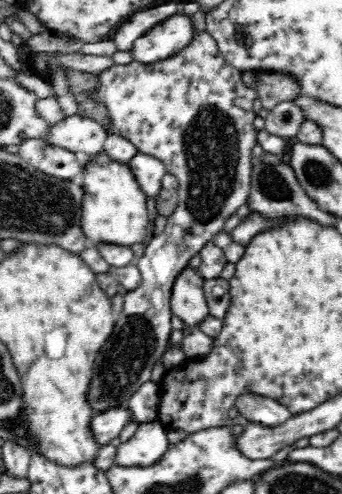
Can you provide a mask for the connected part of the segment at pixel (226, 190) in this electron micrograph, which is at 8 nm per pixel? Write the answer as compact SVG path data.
M197 32L191 45L187 45L183 51L177 53L173 57L169 57L167 60L159 61L158 63L153 64L143 64L137 61L132 61L127 63L127 65L113 65L111 69L107 69L105 72L99 73L99 83L98 90L95 93L95 98L107 108L109 112L109 117L112 120L112 124L116 127L117 134L123 136L125 139L128 139L131 143L135 144L135 147L139 152L143 154L149 154L157 159L160 159L165 165L166 173L169 173L171 176L177 178L178 183L178 198L177 207L175 211L169 215L166 221L165 228L162 233L158 236L153 236L153 239L149 244L146 245L144 249L144 254L141 258L136 260L136 266L140 269L140 274L142 277L142 282L139 284L137 289L127 292L124 295L124 304L123 311L121 315L117 317L113 331L108 337L108 340L105 341L104 347L98 351L94 366L92 378L90 381L90 386L88 387L88 404L93 411L103 412L111 407L121 407L121 405L128 405L129 398L145 381L151 380L152 369L154 365L161 360L162 353L169 348L171 345L169 343L169 337L173 331L171 326L171 318L173 316L170 299L171 299L171 290L175 280L178 278L179 273L182 269L185 269L189 266L189 260L193 255L200 252L203 249L203 246L207 242L211 242L215 235L222 230L223 225L231 215L241 207L243 204L247 204L247 199L249 199L249 191L251 191L252 183L252 170L254 169L253 161L253 147L257 142L257 129L255 128L254 120L256 114L253 110L253 101L258 99L258 94L255 89L245 86L245 83L242 81L242 72L239 69L233 68L221 55L221 52L218 51L217 43L213 40L211 34L206 32Z

